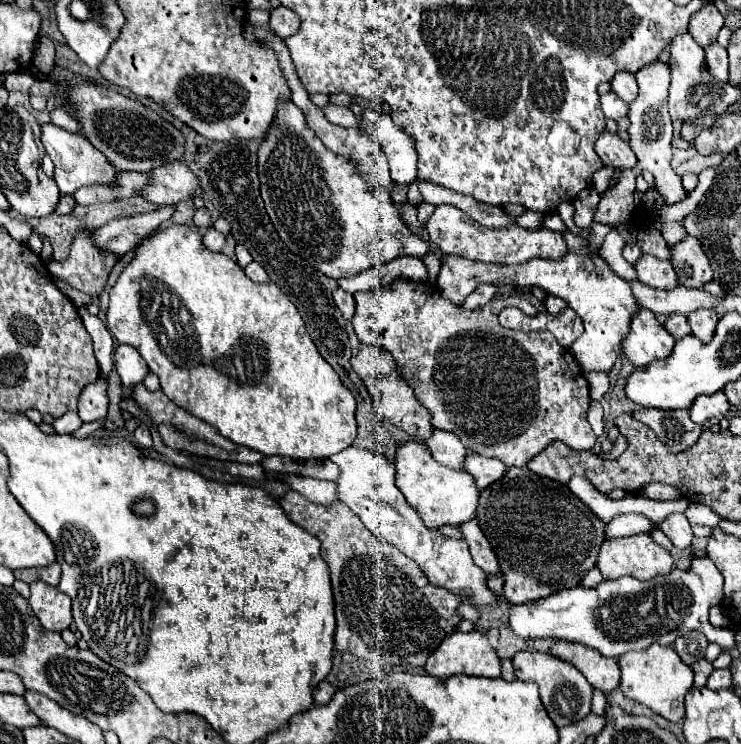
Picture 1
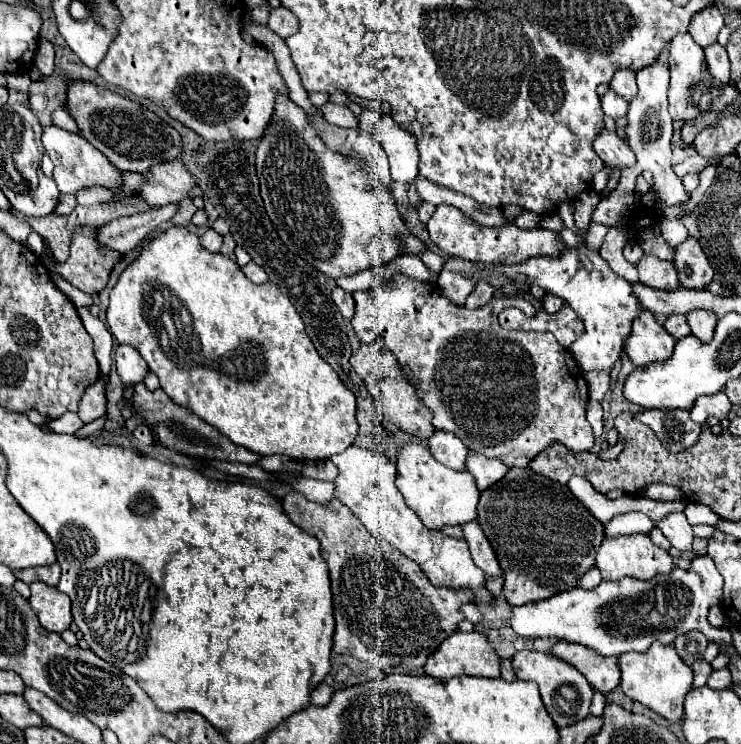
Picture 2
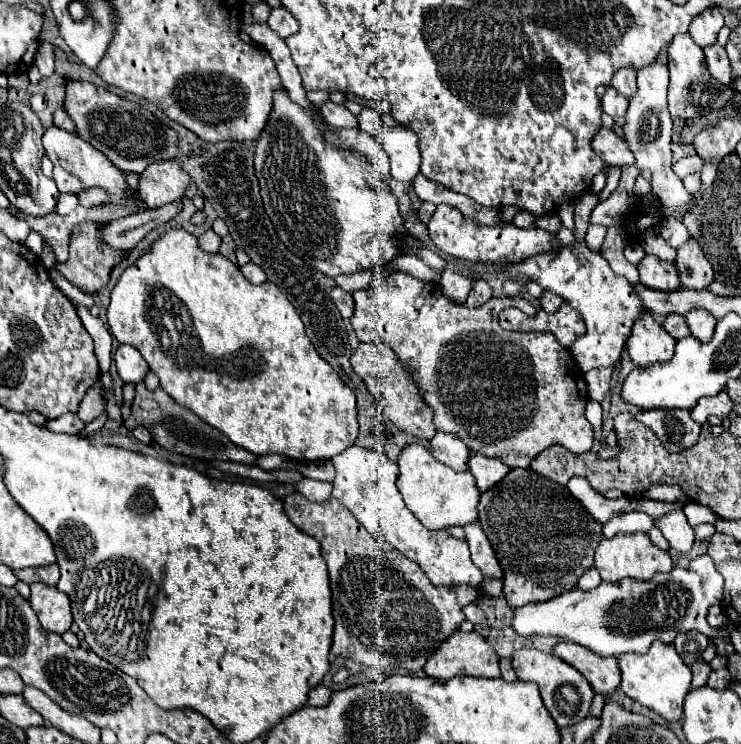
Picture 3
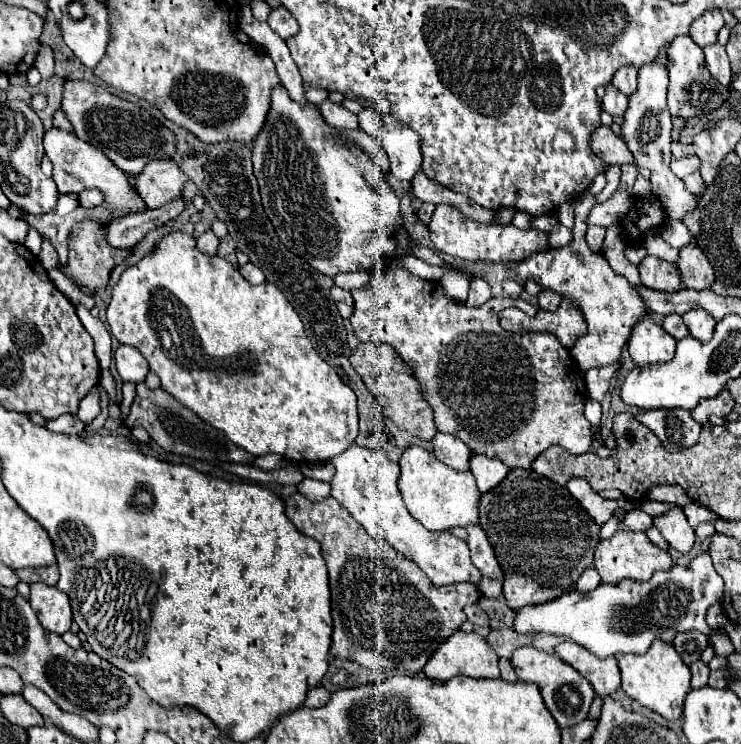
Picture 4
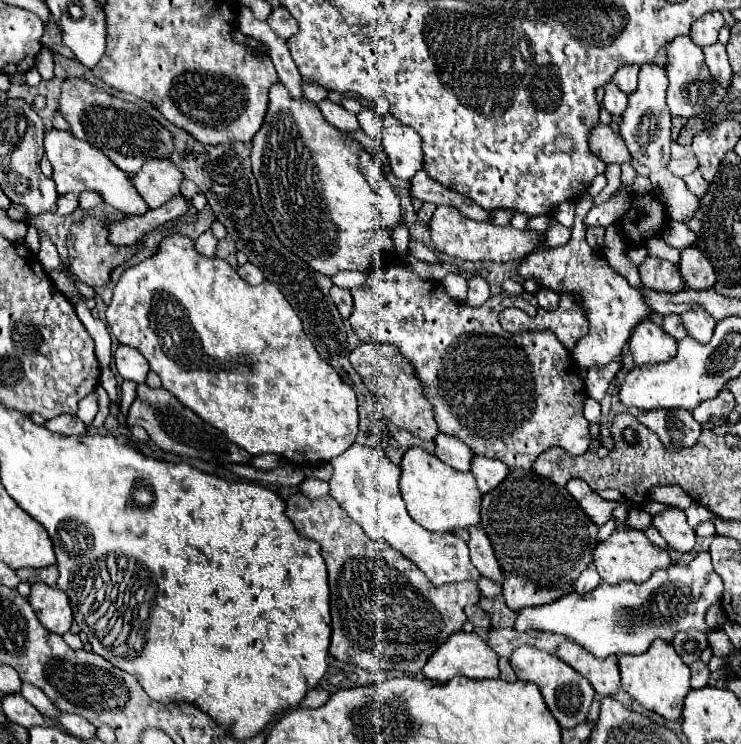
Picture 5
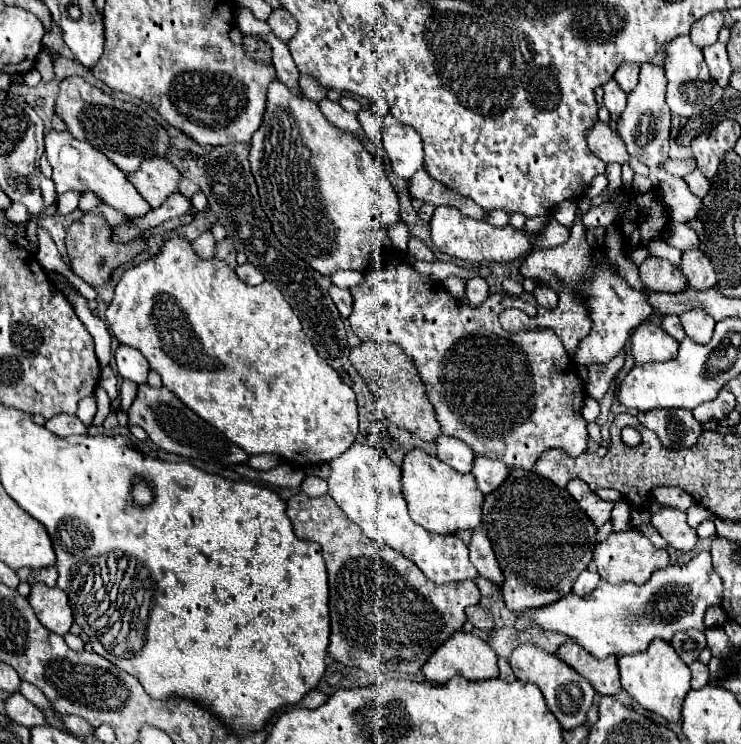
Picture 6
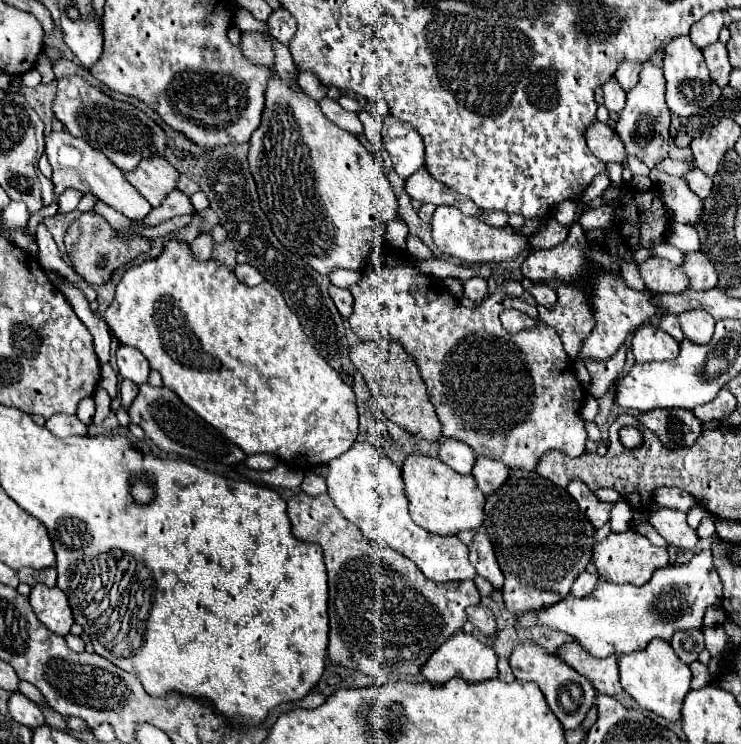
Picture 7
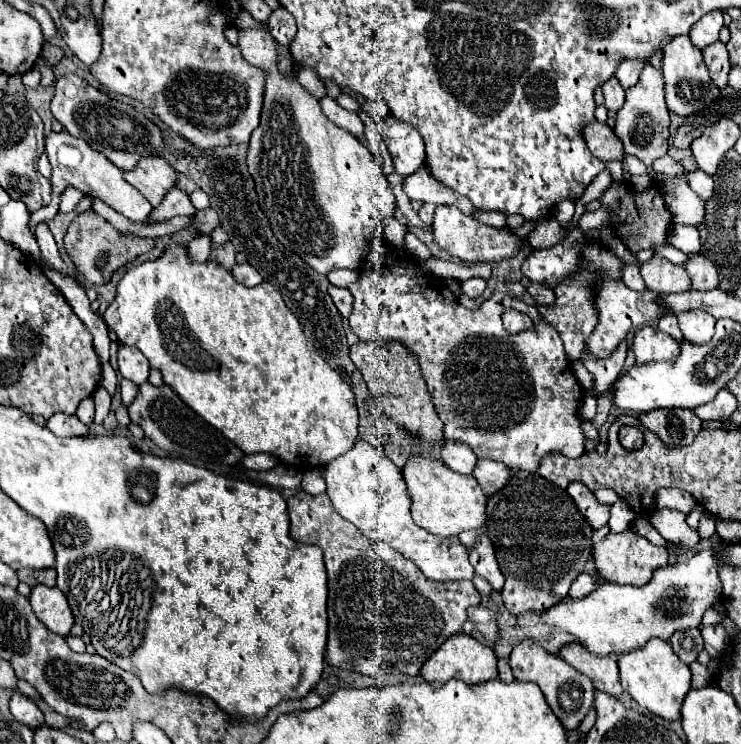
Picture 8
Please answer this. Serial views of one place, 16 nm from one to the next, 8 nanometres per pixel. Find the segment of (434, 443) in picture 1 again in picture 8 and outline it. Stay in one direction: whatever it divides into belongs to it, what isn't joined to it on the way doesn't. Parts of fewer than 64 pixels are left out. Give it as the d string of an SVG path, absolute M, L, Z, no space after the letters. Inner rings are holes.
M442 438L440 440L440 458L444 464L448 464L458 474L472 474L472 468L476 466L476 454L472 448L468 448L462 442L452 442Z

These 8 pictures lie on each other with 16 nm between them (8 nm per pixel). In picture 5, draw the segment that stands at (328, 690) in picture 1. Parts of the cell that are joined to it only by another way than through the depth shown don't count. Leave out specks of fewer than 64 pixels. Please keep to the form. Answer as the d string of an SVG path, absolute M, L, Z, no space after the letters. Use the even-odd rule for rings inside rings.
M312 688L308 694L306 694L306 698L304 698L304 702L300 704L300 706L306 706L306 708L320 708L322 704L326 704L328 702L328 698L330 698L330 694L324 690L324 688Z

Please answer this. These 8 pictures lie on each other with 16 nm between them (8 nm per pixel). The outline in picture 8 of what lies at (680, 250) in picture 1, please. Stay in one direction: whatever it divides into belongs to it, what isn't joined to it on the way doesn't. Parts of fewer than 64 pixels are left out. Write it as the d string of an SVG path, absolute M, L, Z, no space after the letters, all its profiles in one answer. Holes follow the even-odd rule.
M702 252L690 254L688 262L684 264L684 270L688 272L694 290L712 290L718 286L716 266Z

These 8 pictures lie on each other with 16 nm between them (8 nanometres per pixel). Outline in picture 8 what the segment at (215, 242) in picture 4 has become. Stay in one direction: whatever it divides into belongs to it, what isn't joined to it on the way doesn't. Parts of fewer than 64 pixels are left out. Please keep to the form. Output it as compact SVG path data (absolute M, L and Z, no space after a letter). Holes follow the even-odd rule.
M200 234L192 242L188 242L188 248L196 262L206 262L212 252L212 238L208 234Z

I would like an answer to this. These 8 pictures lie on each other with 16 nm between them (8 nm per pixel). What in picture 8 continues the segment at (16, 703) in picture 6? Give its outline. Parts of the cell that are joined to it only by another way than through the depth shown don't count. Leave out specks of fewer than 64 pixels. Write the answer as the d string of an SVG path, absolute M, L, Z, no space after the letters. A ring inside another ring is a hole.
M20 692L10 698L10 712L14 720L24 726L30 726L30 728L44 726L44 714L40 712L40 708Z

